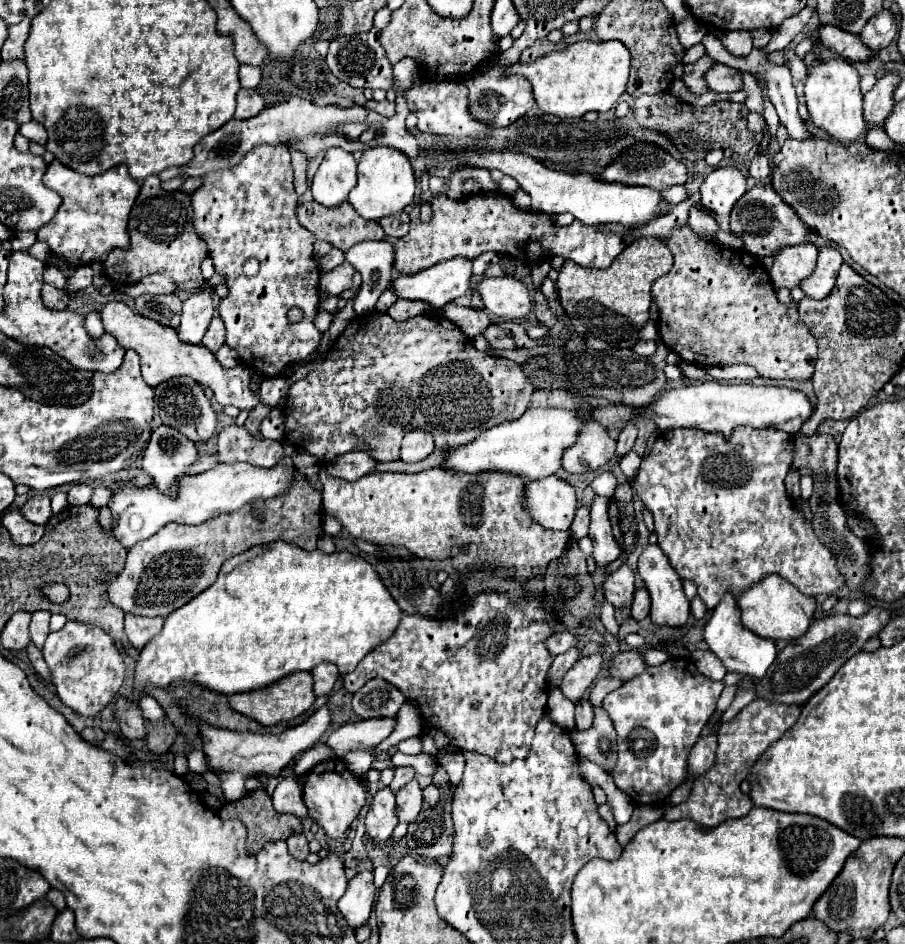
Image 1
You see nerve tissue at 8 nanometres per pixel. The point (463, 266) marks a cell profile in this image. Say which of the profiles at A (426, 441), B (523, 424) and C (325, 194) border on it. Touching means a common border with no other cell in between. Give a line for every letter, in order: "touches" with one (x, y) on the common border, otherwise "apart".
A: apart
B: apart
C: apart

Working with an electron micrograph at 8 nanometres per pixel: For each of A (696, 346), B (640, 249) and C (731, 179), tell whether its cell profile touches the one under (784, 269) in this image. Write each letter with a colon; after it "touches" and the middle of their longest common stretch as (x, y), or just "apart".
A: touches (770, 279)
B: apart
C: apart

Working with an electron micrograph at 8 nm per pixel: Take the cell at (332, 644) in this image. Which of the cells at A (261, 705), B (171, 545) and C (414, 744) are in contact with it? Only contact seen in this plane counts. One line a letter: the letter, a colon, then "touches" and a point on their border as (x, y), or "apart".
A: touches (271, 684)
B: touches (236, 555)
C: apart

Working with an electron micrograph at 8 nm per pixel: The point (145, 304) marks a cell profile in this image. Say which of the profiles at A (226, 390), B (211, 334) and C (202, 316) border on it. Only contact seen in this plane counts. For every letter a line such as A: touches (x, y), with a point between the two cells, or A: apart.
A: touches (154, 320)
B: apart
C: touches (179, 316)

